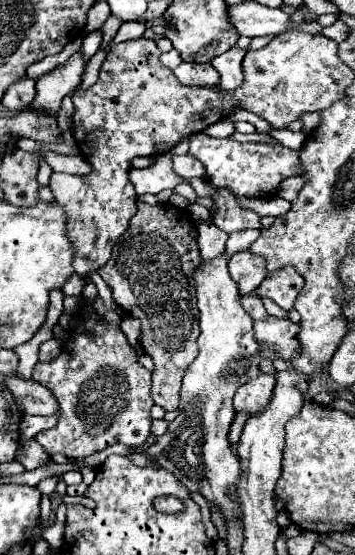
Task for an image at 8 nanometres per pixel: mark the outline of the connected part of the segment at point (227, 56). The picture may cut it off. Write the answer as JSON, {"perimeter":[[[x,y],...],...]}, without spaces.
{"perimeter":[[[233,46],[225,54],[211,60],[215,70],[221,74],[221,84],[219,86],[221,86],[223,92],[233,92],[237,86],[241,86],[243,56],[245,56],[245,50],[241,50],[239,46]]]}

